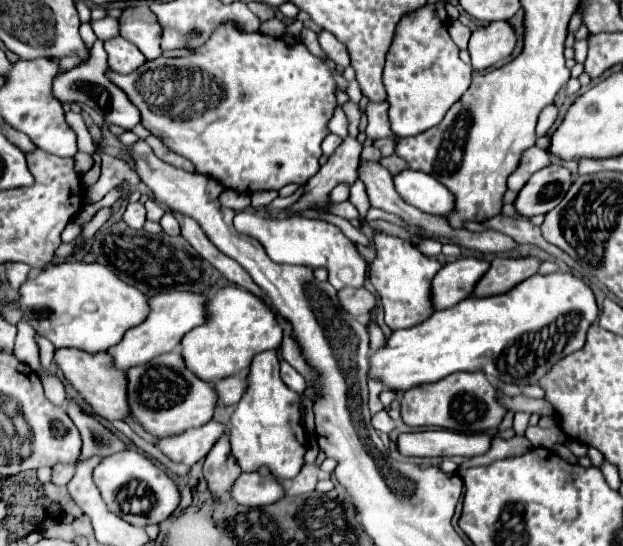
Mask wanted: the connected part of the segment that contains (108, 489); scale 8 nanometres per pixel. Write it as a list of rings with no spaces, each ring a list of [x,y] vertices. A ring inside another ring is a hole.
[[[127,450],[127,452],[119,452],[119,454],[115,454],[115,456],[103,458],[101,464],[95,468],[93,476],[95,476],[95,484],[97,484],[97,488],[101,490],[101,496],[103,496],[105,504],[107,504],[107,508],[109,508],[115,516],[123,518],[125,522],[129,522],[129,524],[133,524],[133,526],[145,528],[147,524],[159,524],[159,522],[167,520],[167,516],[171,516],[171,512],[179,506],[179,490],[177,490],[175,480],[173,480],[165,470],[157,468],[157,466],[155,466],[145,454],[141,454],[141,452]],[[131,480],[143,482],[147,488],[151,488],[151,492],[153,492],[153,496],[155,496],[155,504],[153,504],[153,508],[151,508],[151,512],[149,512],[147,516],[135,516],[135,514],[131,514],[131,512],[123,512],[123,510],[121,510],[121,504],[119,504],[119,500],[117,500],[117,494],[119,494],[121,488],[127,486]]]

